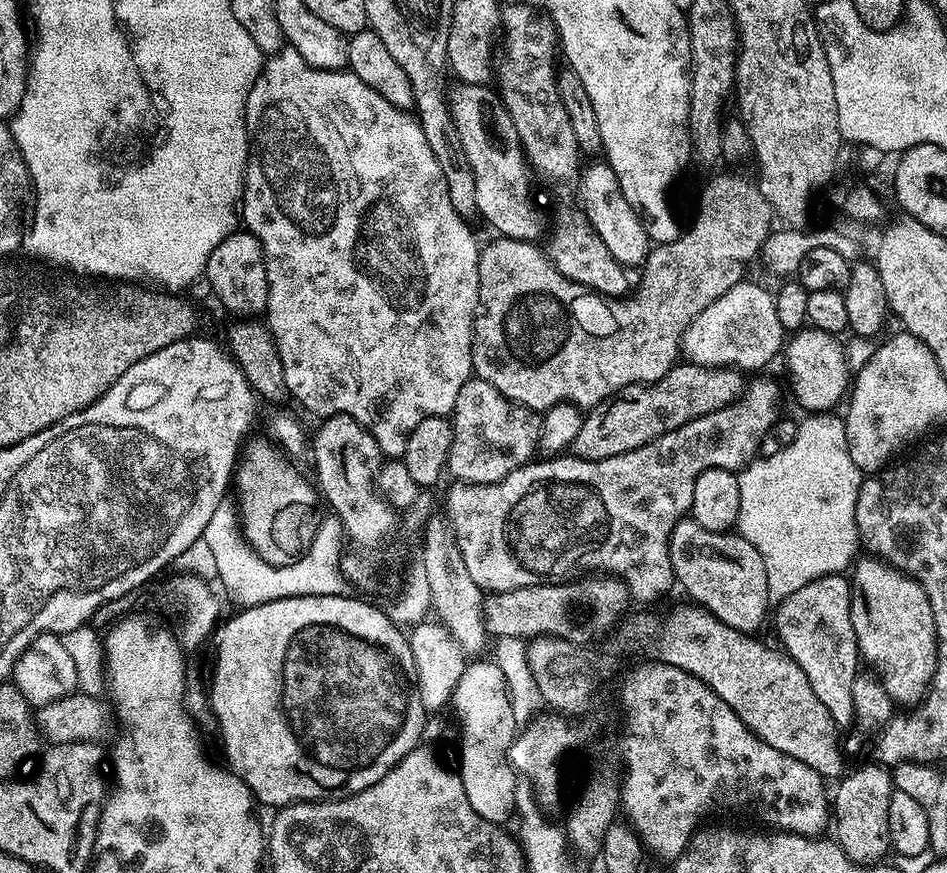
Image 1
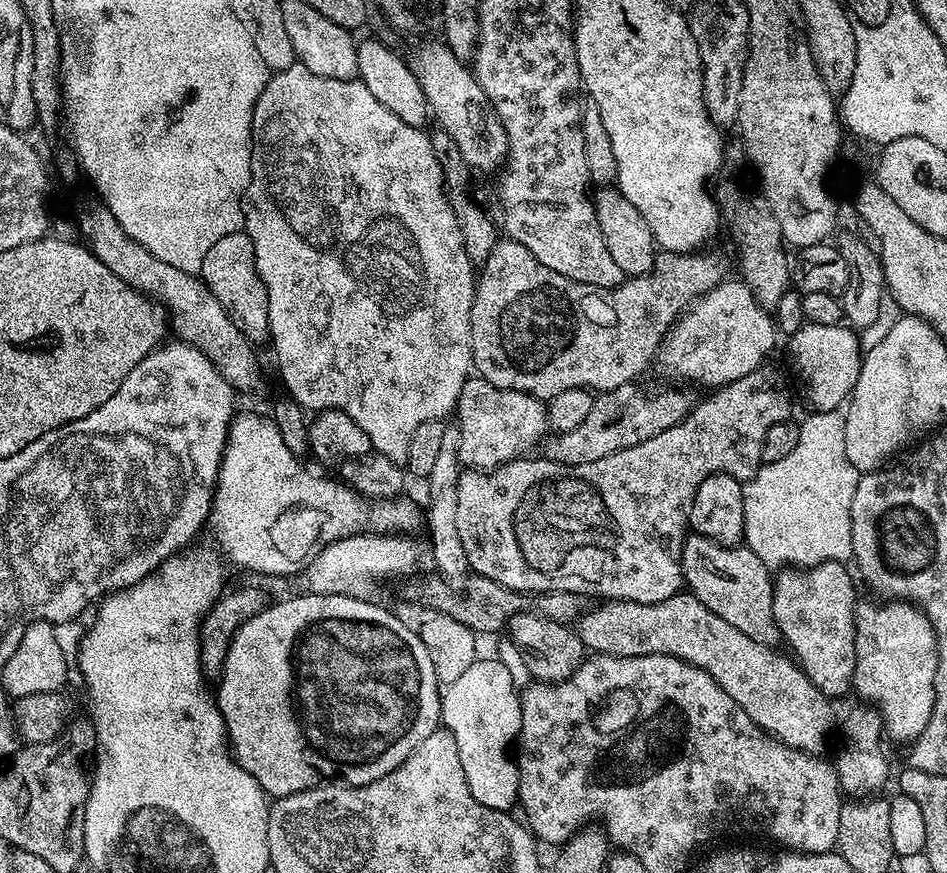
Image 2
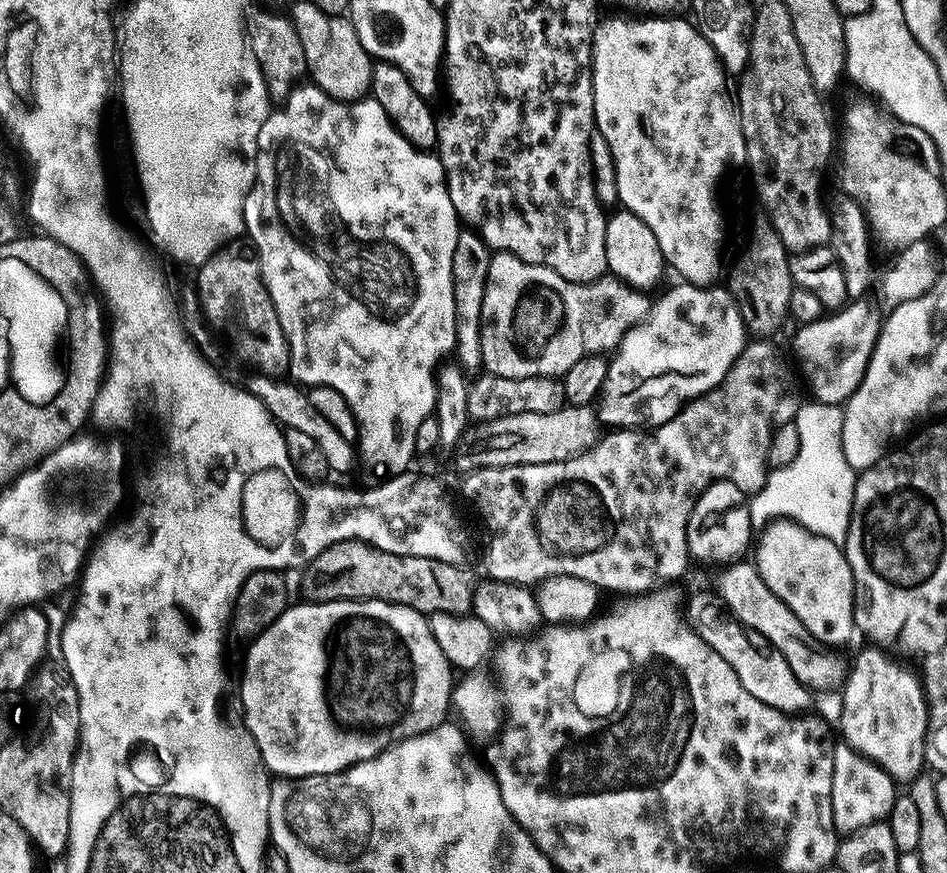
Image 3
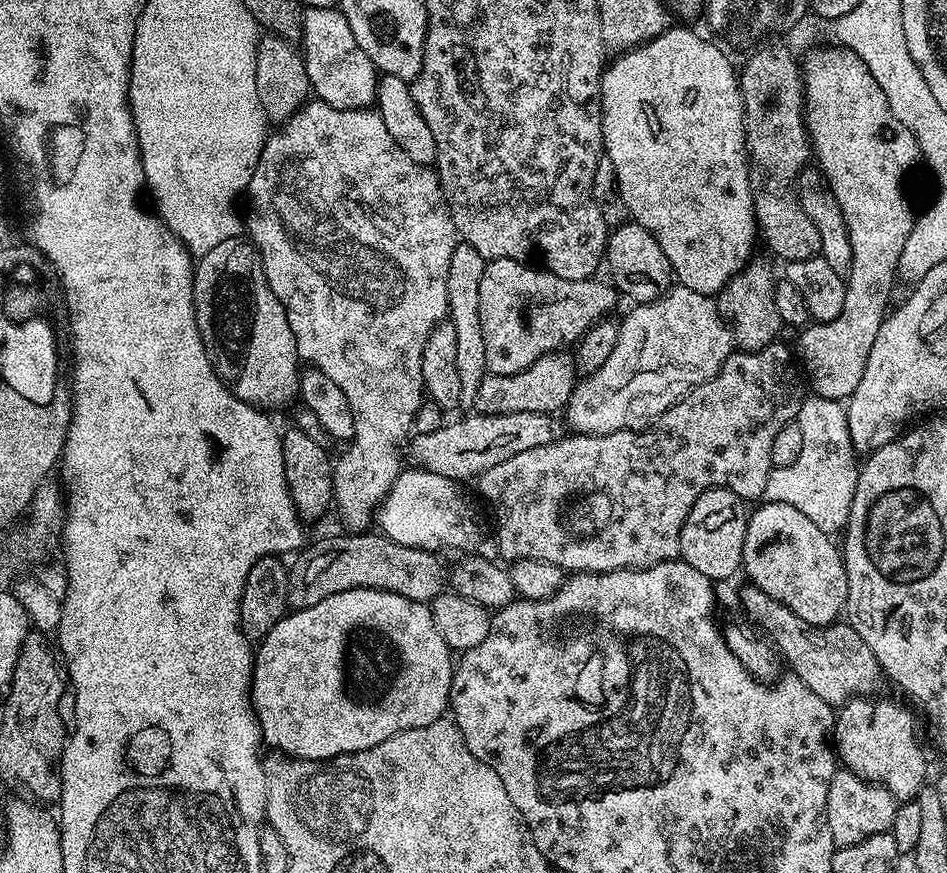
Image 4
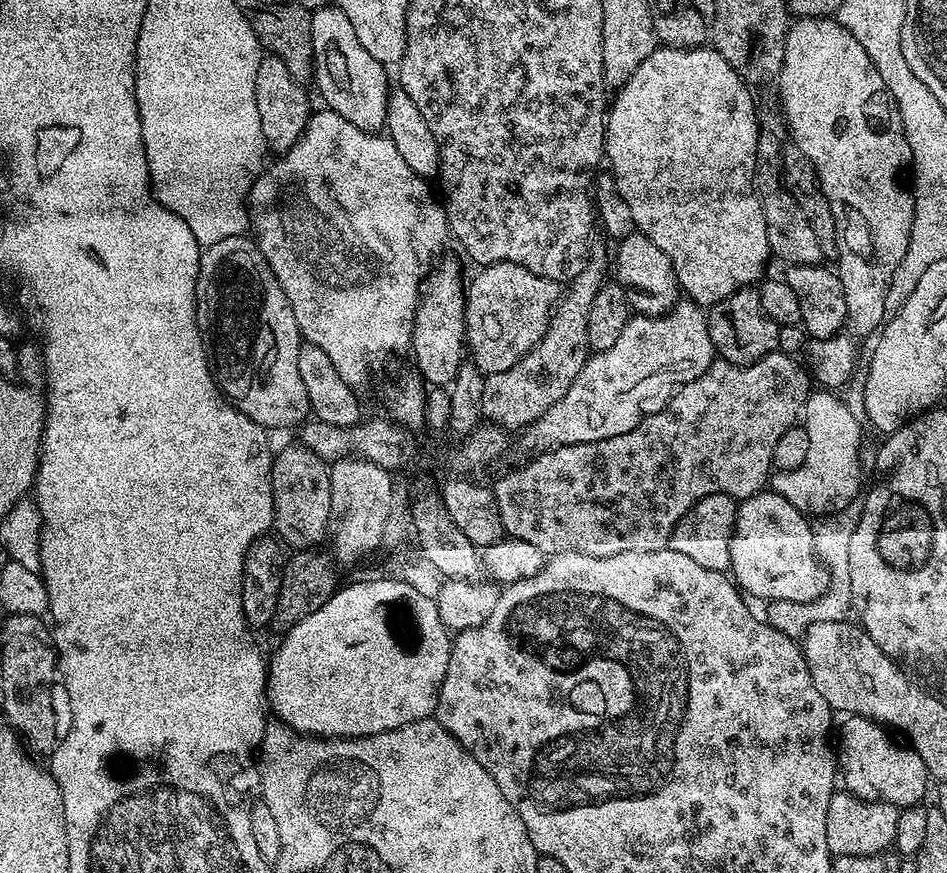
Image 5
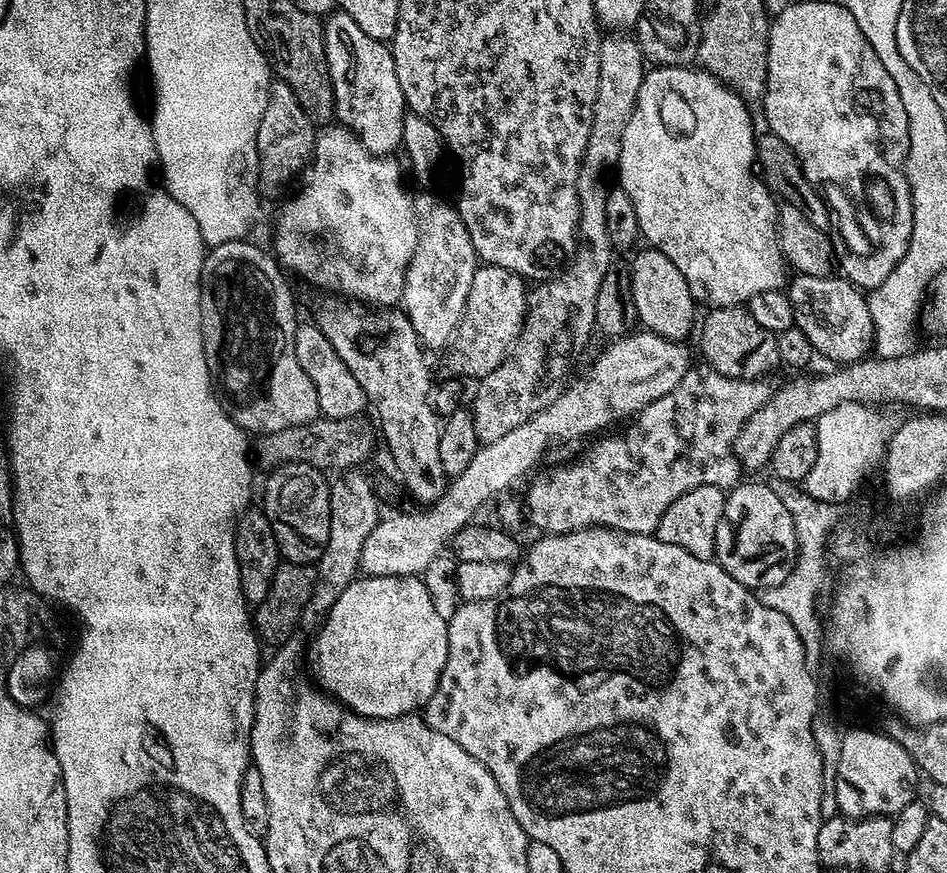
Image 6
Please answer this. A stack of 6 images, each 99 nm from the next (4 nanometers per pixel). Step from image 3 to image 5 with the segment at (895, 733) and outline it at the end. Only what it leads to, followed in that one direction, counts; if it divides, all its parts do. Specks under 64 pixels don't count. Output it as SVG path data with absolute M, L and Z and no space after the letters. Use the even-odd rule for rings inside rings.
M853 716L845 721L844 733L840 736L840 748L838 744L838 768L842 773L843 787L859 800L883 800L885 804L895 804L899 809L919 805L928 784L930 788L930 777L918 753L903 743L895 744L881 725L866 720L863 716Z

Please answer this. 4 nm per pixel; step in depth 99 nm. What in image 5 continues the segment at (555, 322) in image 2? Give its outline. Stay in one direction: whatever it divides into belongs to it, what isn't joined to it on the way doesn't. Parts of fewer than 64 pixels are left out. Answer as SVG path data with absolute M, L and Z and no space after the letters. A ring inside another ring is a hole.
M489 264L479 269L480 273L477 274L466 288L466 299L464 302L464 330L466 333L466 348L470 353L471 363L480 367L480 371L493 376L502 370L510 370L510 366L514 366L514 362L522 359L529 350L531 350L541 338L548 333L548 322L552 316L553 309L556 307L558 301L562 296L561 289L558 287L555 280L547 280L538 274L534 274L530 270L526 270L517 264Z

